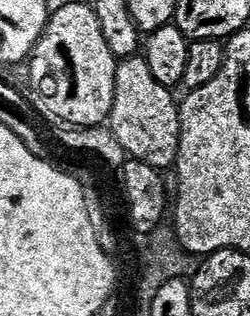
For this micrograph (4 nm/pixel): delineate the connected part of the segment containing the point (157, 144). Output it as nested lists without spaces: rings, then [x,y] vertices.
[[[136,54],[130,59],[123,59],[116,69],[116,93],[112,101],[112,109],[108,120],[108,128],[125,149],[130,159],[139,159],[159,169],[173,168],[178,161],[178,146],[180,145],[180,103],[171,88],[160,85],[156,77],[152,77],[152,69],[148,69],[148,61]]]

